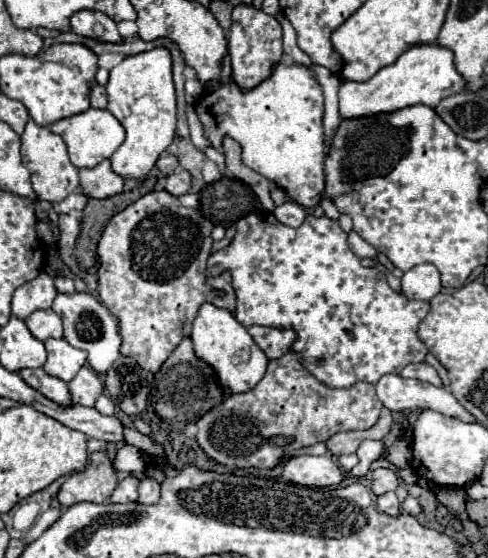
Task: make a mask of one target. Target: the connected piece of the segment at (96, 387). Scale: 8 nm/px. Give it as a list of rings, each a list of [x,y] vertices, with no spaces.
[[[84,365],[78,371],[78,375],[68,383],[68,387],[72,393],[72,403],[86,405],[86,407],[94,407],[96,399],[104,391],[104,383],[102,383],[100,375],[96,371],[92,371],[92,367],[88,367],[88,365]]]

